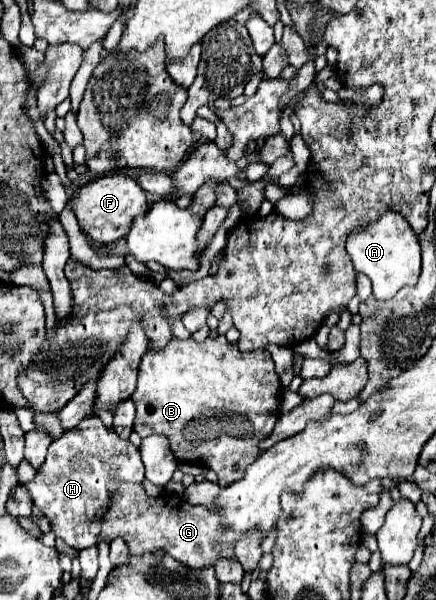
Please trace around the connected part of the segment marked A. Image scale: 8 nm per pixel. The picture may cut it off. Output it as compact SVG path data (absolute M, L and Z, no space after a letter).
M388 210L366 228L350 232L345 247L352 258L356 272L362 272L372 280L372 290L378 300L388 300L402 286L414 286L418 280L420 274L418 236L412 232L410 224L398 212Z

